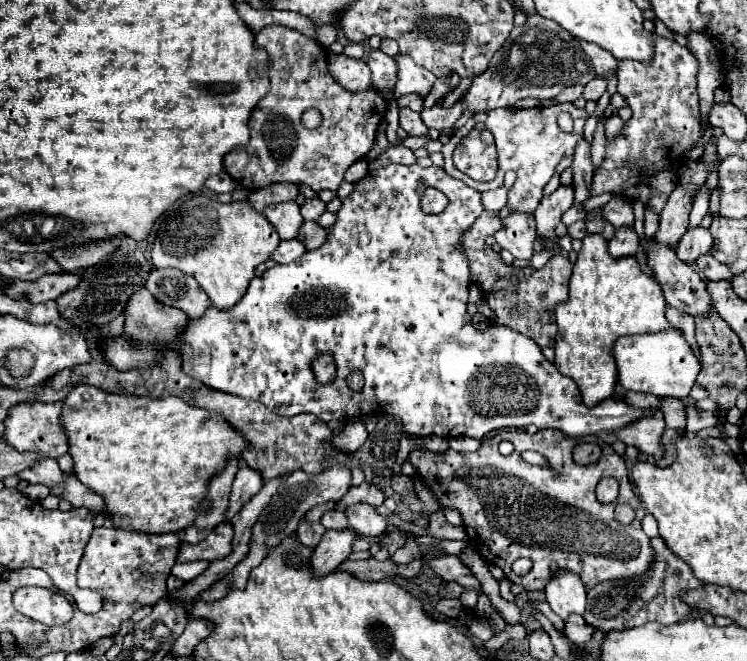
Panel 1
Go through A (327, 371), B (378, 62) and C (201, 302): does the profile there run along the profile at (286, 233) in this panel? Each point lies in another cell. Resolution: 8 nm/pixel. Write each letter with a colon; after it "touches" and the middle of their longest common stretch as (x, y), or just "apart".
A: apart
B: apart
C: apart

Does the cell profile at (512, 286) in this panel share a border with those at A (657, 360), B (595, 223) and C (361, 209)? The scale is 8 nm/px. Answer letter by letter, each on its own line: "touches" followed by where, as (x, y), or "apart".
A: apart
B: apart
C: touches (463, 251)

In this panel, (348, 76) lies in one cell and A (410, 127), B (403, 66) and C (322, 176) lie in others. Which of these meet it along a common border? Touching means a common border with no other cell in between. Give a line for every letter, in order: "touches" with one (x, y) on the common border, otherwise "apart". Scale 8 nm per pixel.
A: apart
B: apart
C: touches (339, 82)

